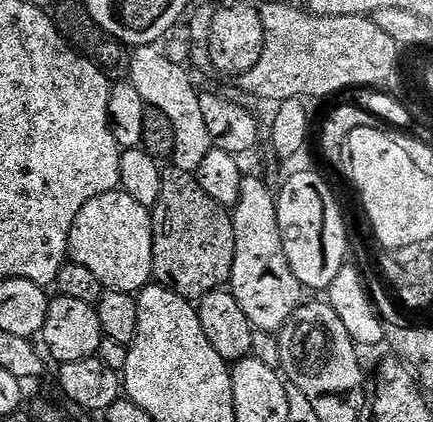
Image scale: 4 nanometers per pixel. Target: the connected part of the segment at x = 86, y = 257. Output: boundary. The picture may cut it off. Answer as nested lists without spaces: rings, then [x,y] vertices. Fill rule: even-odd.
[[[123,189],[108,191],[106,195],[87,201],[87,205],[81,210],[69,238],[69,254],[72,262],[95,273],[95,281],[99,281],[105,291],[118,291],[132,295],[150,286],[153,279],[154,236],[155,219],[150,208],[139,205],[139,201],[135,201],[135,197],[131,197]]]

